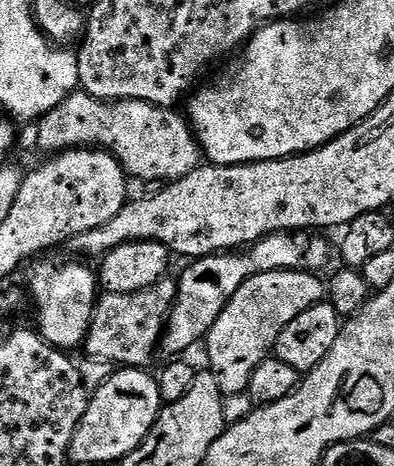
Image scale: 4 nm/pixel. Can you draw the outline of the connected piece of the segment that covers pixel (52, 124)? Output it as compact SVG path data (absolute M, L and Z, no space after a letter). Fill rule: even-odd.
M86 91L69 94L54 110L22 132L22 144L44 154L55 154L81 146L99 146L111 152L133 181L171 182L201 167L200 144L192 126L179 111L159 108L137 100L99 100Z

